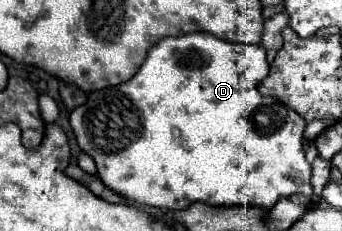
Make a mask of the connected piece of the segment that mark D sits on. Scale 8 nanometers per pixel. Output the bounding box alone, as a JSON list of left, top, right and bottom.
[71,33,313,211]

